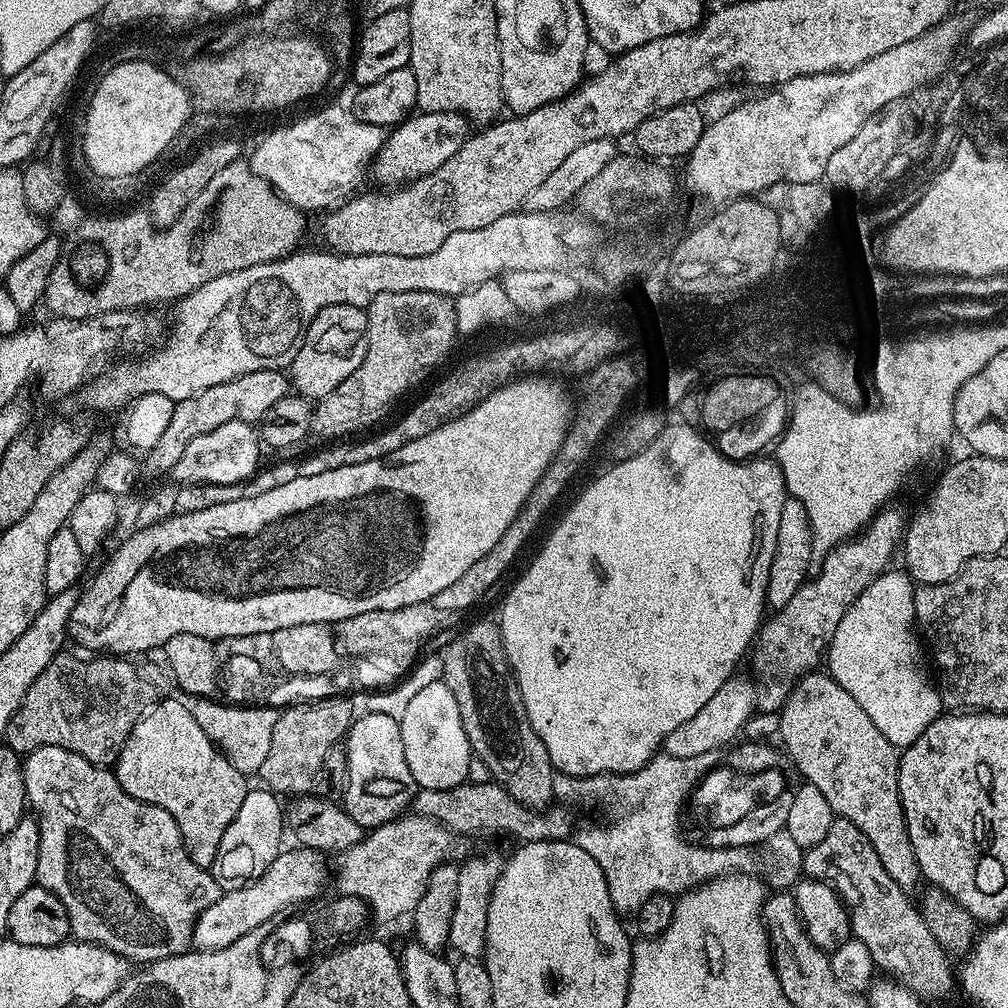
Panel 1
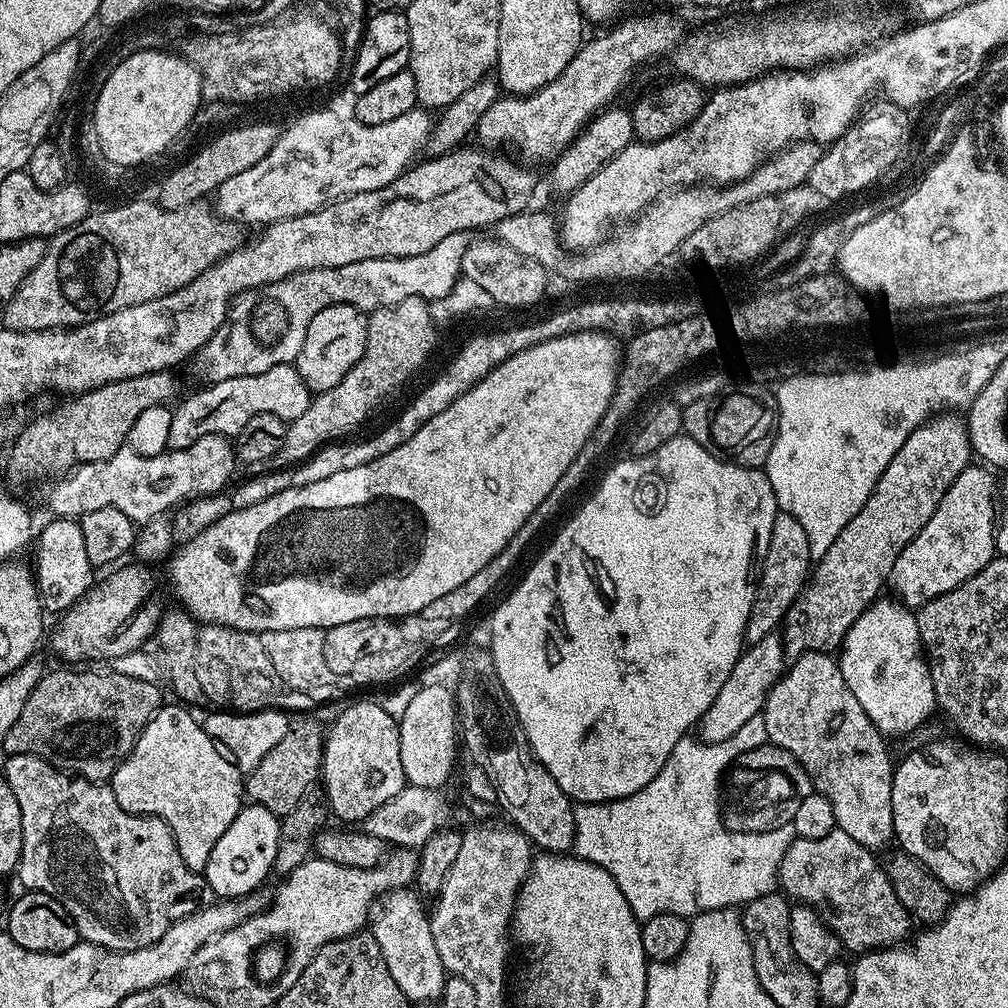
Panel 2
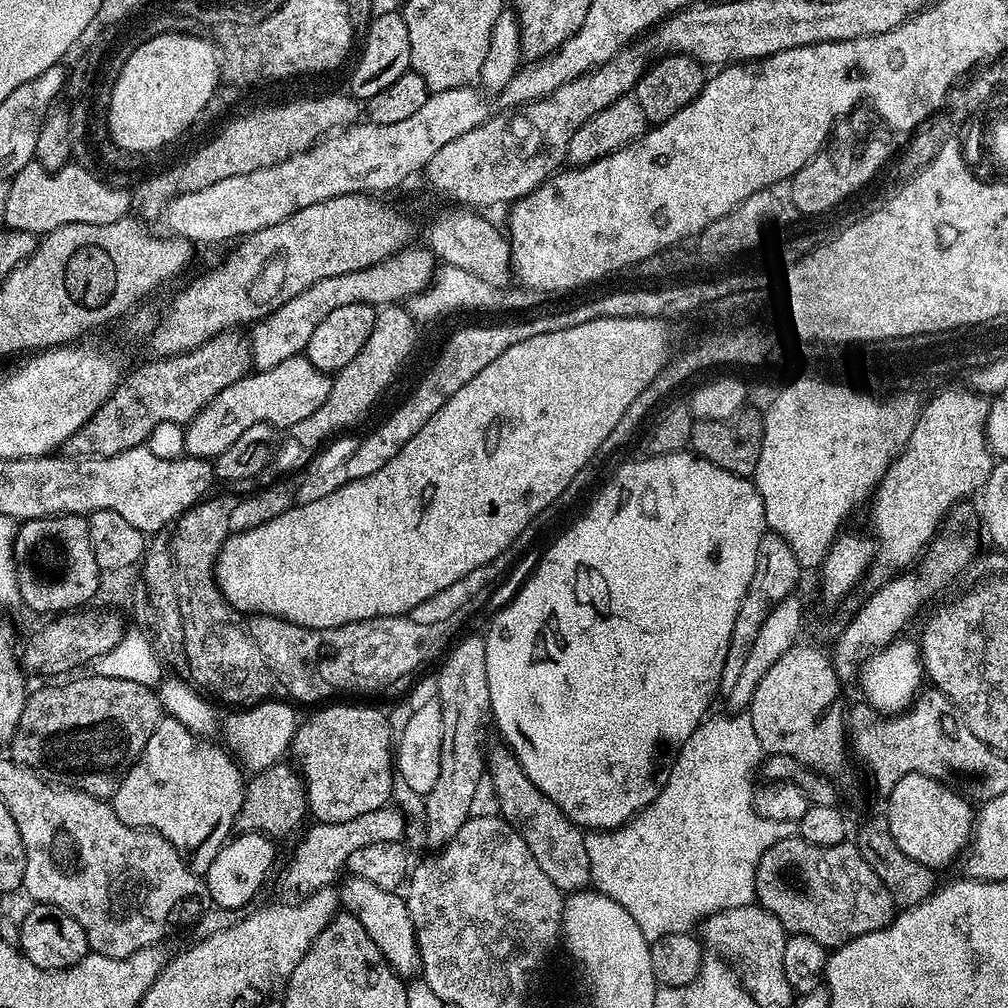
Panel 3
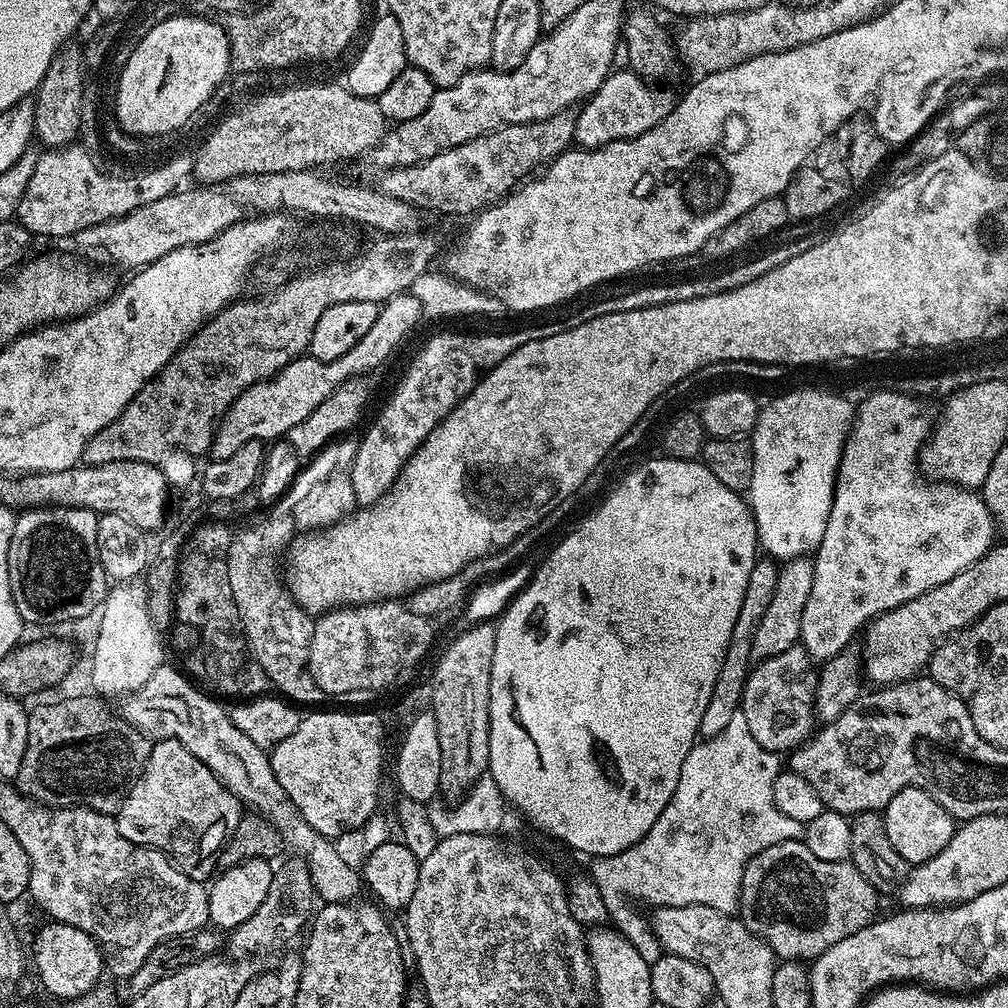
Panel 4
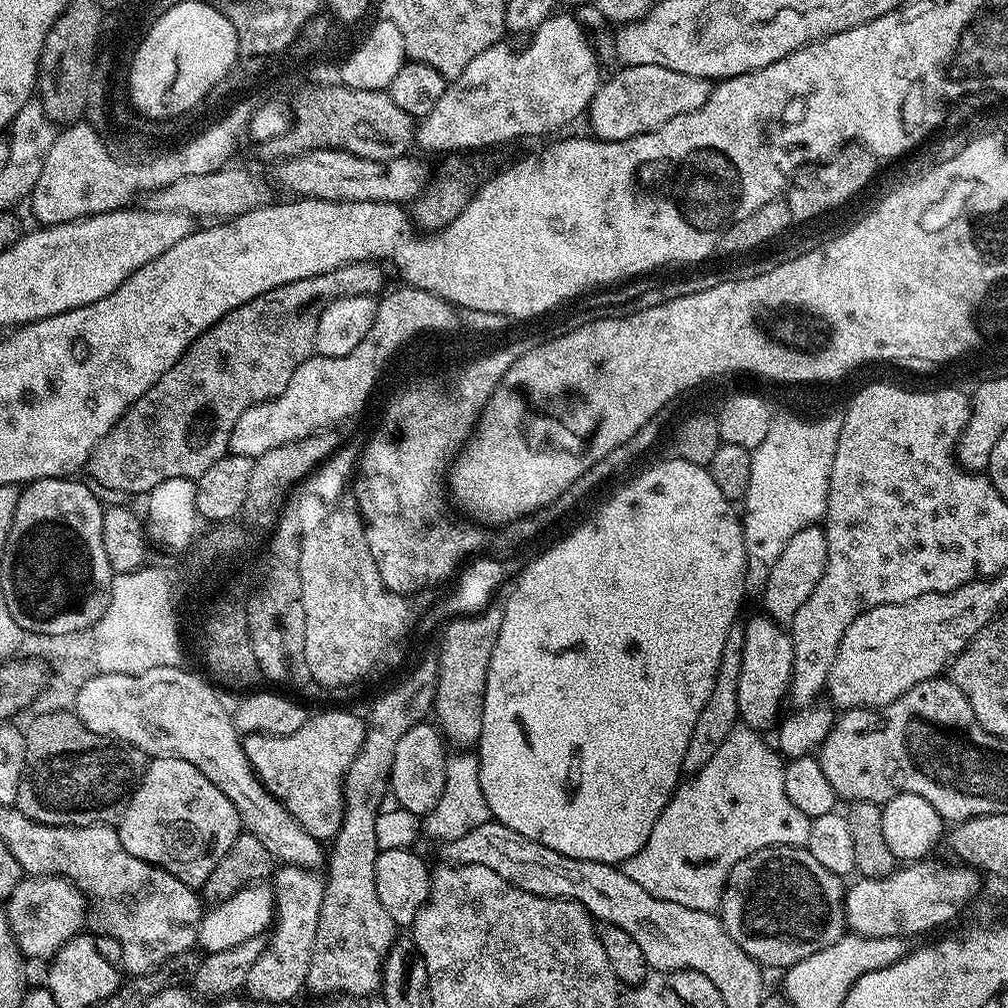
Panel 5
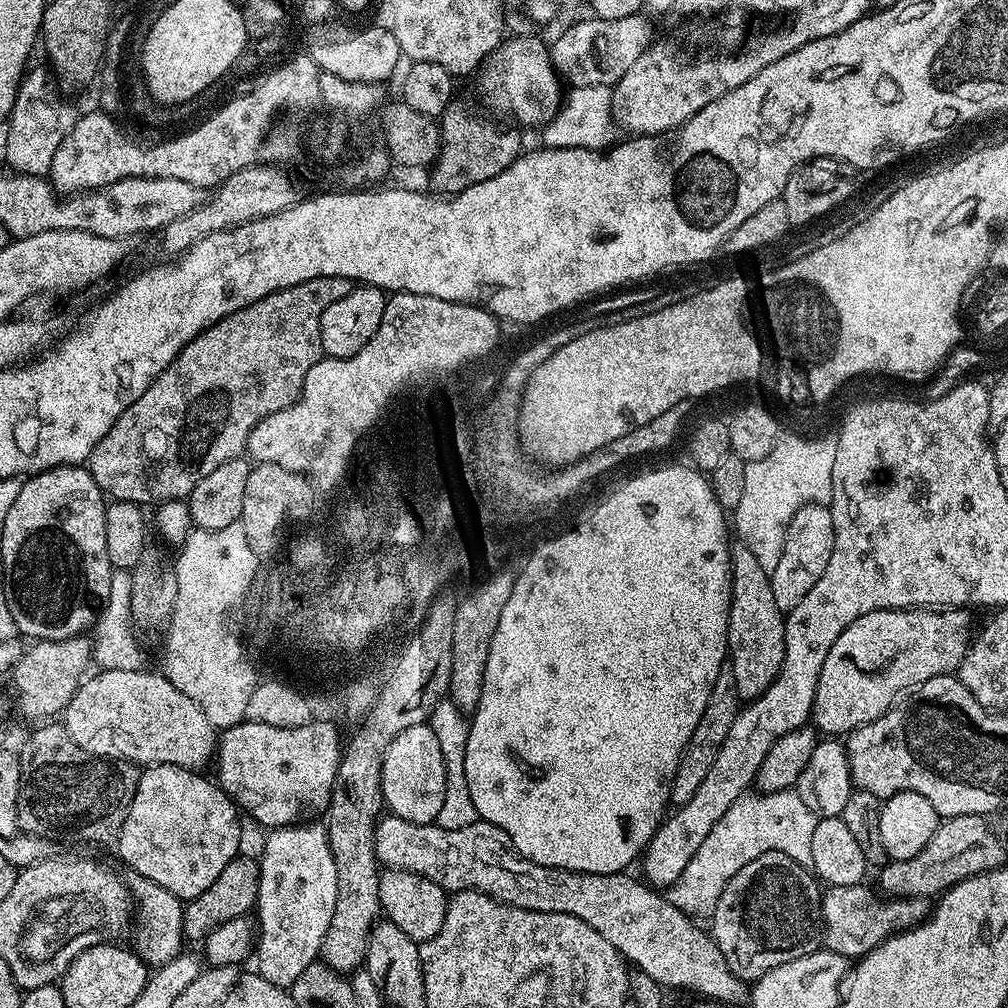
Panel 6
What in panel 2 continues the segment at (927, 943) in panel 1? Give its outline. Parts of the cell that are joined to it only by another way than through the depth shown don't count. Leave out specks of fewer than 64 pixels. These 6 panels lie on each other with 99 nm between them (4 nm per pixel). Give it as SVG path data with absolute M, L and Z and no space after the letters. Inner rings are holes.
M837 830L826 834L826 838L817 840L796 839L790 850L786 850L786 858L782 858L780 867L778 884L783 895L815 908L824 920L824 925L840 939L841 945L847 951L848 948L852 951L852 954L903 945L914 928L914 921L902 906L902 902L898 902L898 894L894 894L894 886L890 886L890 878L885 874L881 861L876 861L872 856L875 856L873 849L862 846L850 834Z

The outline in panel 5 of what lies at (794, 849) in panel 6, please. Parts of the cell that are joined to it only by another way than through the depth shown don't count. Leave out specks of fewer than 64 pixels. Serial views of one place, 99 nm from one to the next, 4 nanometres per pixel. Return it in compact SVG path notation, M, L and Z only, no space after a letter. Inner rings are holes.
M732 728L718 754L714 754L714 758L710 758L710 762L695 774L689 775L666 801L646 846L622 865L622 870L634 878L642 890L654 894L654 898L678 902L678 906L686 906L690 910L716 912L730 870L734 870L739 860L773 844L795 842L800 846L807 845L812 821L798 810L798 806L794 806L794 802L790 802L790 798L786 798L785 761L779 751L760 736L763 735L754 728Z

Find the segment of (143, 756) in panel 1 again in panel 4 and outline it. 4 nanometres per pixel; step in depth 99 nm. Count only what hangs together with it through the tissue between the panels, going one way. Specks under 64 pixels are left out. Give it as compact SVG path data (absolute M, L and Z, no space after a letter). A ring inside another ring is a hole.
M158 740L153 743L152 753L142 774L126 794L114 819L122 838L135 844L144 844L148 848L157 848L172 857L190 878L204 882L208 875L213 875L212 867L217 867L218 857L228 843L228 837L238 826L241 815L242 801L202 761L194 758L194 754L190 754L190 750L182 746L182 742Z

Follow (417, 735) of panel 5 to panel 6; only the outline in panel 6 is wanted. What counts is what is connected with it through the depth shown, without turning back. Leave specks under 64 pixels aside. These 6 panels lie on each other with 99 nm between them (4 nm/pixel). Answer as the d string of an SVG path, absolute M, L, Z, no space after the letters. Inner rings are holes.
M431 723L410 726L407 730L402 730L402 734L394 738L394 742L390 742L382 758L380 789L387 811L391 815L406 818L406 822L415 824L430 824L435 821L438 810L442 810L442 801L446 798L446 762L442 758L442 746L434 735Z

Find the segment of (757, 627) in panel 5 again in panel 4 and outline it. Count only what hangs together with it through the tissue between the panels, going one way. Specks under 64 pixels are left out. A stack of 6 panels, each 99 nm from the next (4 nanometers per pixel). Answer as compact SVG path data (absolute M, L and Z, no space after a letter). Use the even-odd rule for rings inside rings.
M797 646L759 661L749 671L740 711L746 714L746 726L750 726L750 734L754 734L758 746L777 754L788 754L813 735L818 672L812 667L812 657L804 647Z

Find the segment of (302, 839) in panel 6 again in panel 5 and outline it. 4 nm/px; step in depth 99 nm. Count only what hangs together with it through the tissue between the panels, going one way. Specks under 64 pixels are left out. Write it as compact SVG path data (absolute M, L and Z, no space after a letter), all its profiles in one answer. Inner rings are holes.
M285 864L275 869L271 877L272 895L275 897L274 927L267 937L264 953L250 969L244 988L254 1000L265 1000L280 1006L292 1000L308 983L308 971L314 950L314 938L318 934L318 914L322 914L322 898L325 881L316 877L310 868Z

